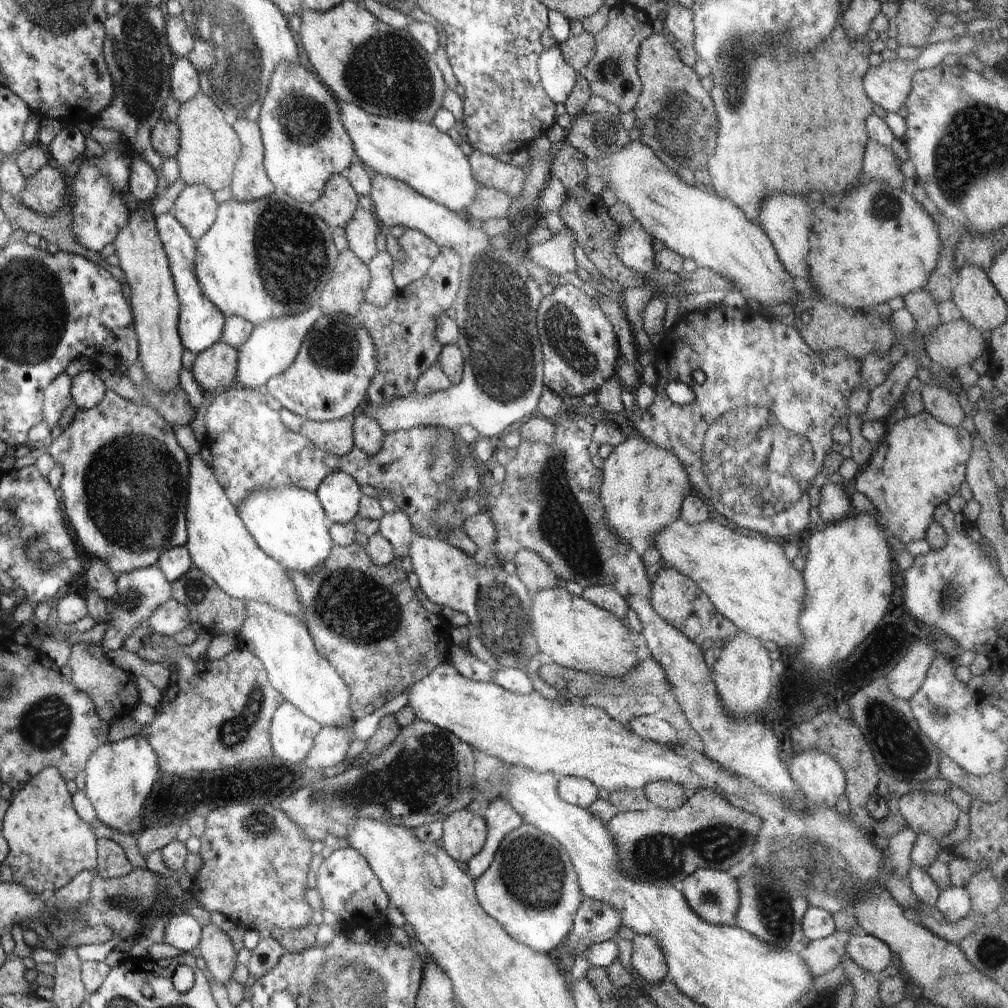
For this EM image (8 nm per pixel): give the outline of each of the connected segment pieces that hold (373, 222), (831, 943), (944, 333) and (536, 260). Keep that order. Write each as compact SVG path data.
M361 205L356 207L352 220L345 226L348 246L364 264L376 256L376 236L381 231L377 217Z
M835 932L832 936L821 940L811 940L808 944L799 946L800 958L810 968L812 976L822 976L838 966L846 954L850 934Z
M963 318L940 323L926 342L926 354L935 366L955 371L959 366L970 365L988 346L982 332Z
M566 229L552 235L546 242L536 244L528 249L528 261L545 268L553 278L567 272L578 271L574 259L575 236Z

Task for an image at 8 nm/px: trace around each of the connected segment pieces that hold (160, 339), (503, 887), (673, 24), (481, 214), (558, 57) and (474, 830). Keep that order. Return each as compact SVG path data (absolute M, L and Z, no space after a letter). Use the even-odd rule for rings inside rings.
M134 202L132 214L128 214L128 222L114 240L114 248L131 290L136 334L140 340L140 362L145 378L160 390L170 390L179 384L178 374L183 368L181 358L185 348L178 328L180 303L150 203Z
M524 822L516 830L504 836L490 868L475 880L475 891L476 898L480 906L486 910L486 914L496 918L512 940L522 942L540 954L550 952L560 942L566 940L572 928L574 914L584 899L577 881L576 870L566 849L554 837Z
M681 4L670 5L668 12L664 16L664 31L671 41L678 40L682 48L678 51L680 60L692 68L699 57L693 47L695 41L694 22L692 22L692 10Z
M481 186L472 206L473 219L484 222L491 218L508 217L508 209L512 202L514 199L508 196L506 192Z
M558 46L551 47L540 54L538 70L542 88L552 100L552 103L565 104L574 85L578 73L564 60Z
M466 808L452 812L442 823L440 845L456 862L467 863L482 850L487 837L483 816L476 816Z

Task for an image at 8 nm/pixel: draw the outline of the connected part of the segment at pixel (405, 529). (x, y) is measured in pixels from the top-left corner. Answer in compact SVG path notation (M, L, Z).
M404 510L385 513L378 521L379 532L389 540L394 548L394 559L402 559L408 555L409 546L414 538L414 532L408 514Z

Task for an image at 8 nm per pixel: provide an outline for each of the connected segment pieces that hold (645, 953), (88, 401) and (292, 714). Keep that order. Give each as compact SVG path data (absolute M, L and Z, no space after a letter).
M636 935L633 938L632 966L646 983L654 985L668 977L667 962L660 945L648 935Z
M94 369L79 372L71 379L73 402L78 409L91 409L103 402L107 388Z
M283 701L271 720L273 754L286 764L300 764L308 756L320 728L316 720Z

